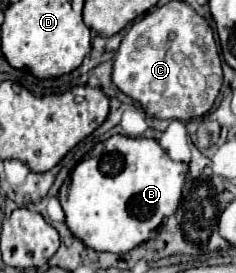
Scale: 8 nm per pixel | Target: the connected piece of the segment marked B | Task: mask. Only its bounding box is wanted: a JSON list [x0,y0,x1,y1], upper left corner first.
[59,136,187,252]

